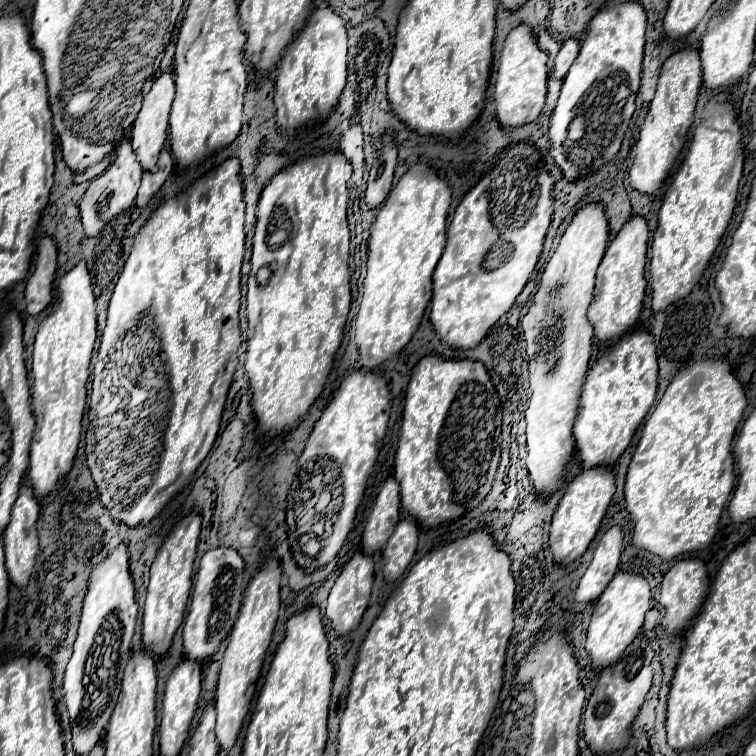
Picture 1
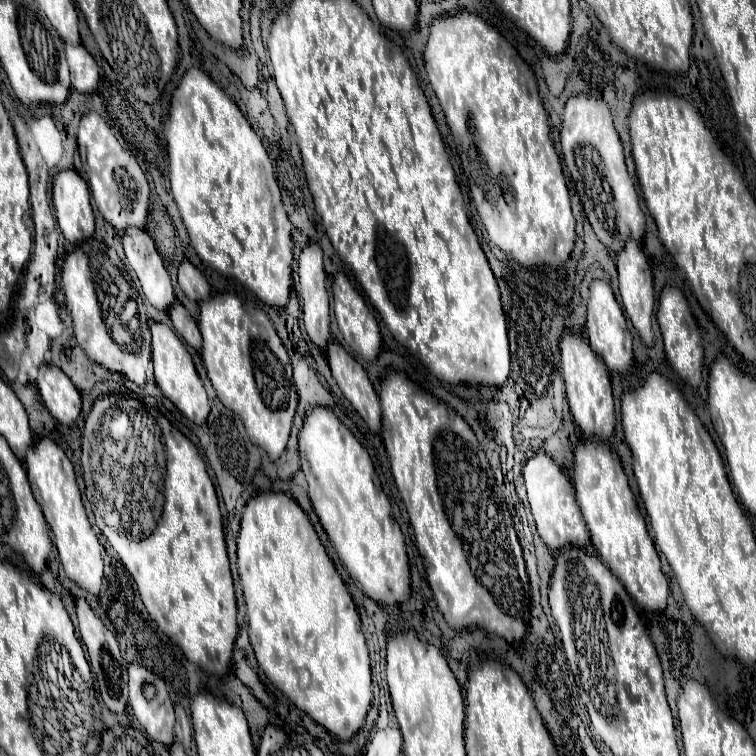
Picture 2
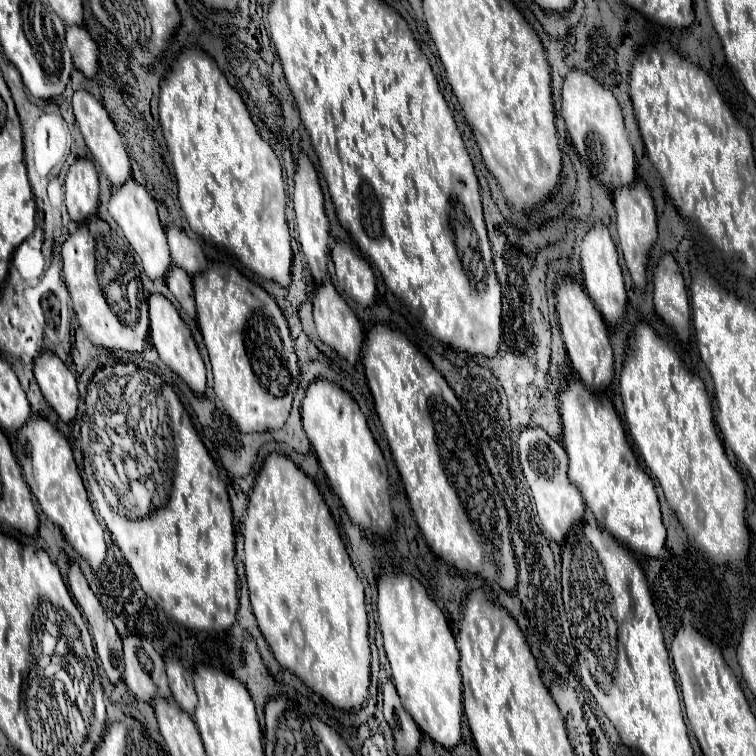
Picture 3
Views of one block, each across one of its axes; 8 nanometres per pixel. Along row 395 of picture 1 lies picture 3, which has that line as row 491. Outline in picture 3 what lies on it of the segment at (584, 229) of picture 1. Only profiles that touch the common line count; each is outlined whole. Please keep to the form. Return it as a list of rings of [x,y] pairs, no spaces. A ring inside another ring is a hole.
[[[522,428],[518,434],[518,454],[520,454],[520,464],[522,472],[528,480],[528,486],[532,490],[532,498],[536,504],[536,512],[542,520],[544,530],[550,534],[552,540],[562,544],[566,540],[568,530],[582,520],[584,516],[584,500],[578,488],[568,480],[568,456],[564,446],[554,440],[546,430],[542,428]]]

